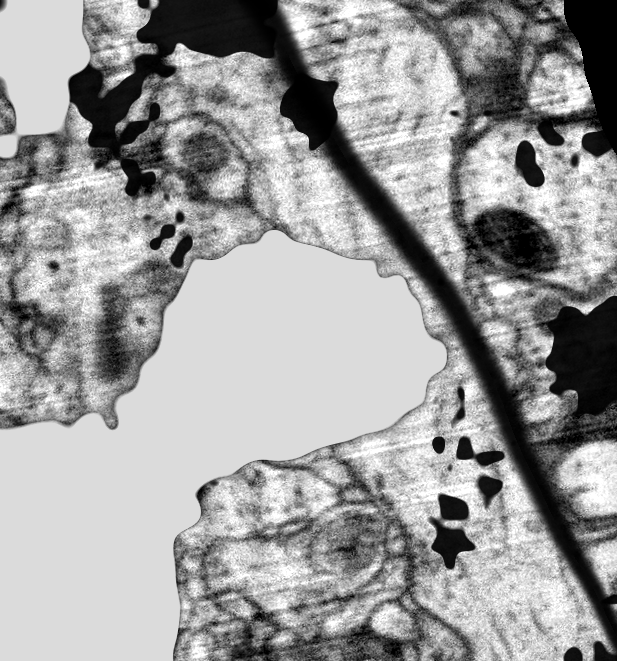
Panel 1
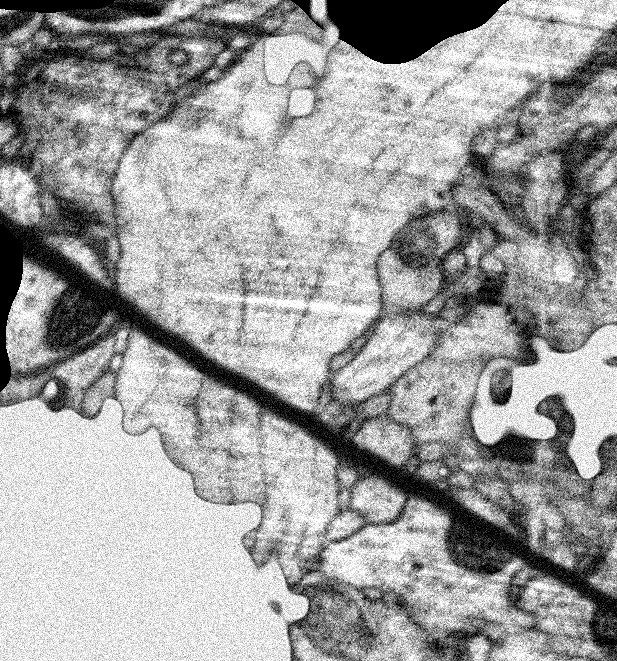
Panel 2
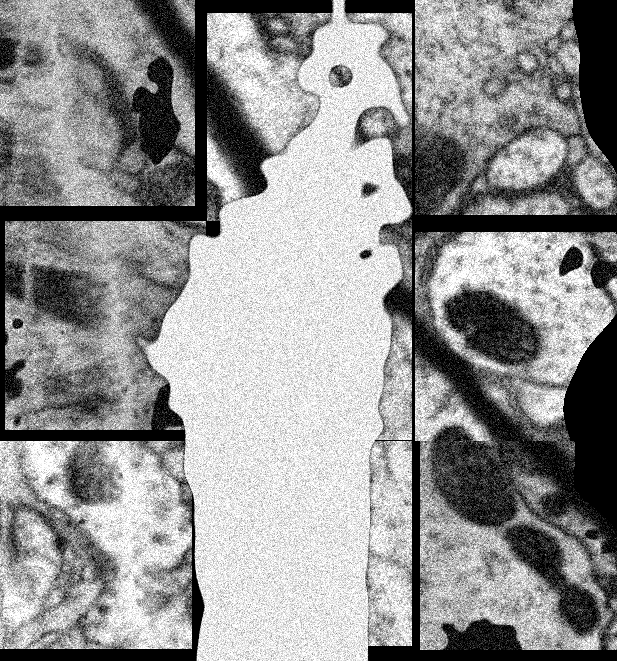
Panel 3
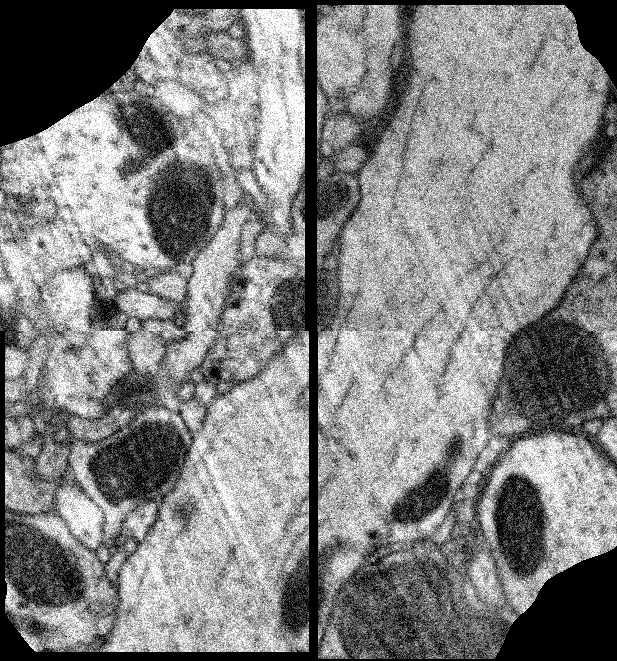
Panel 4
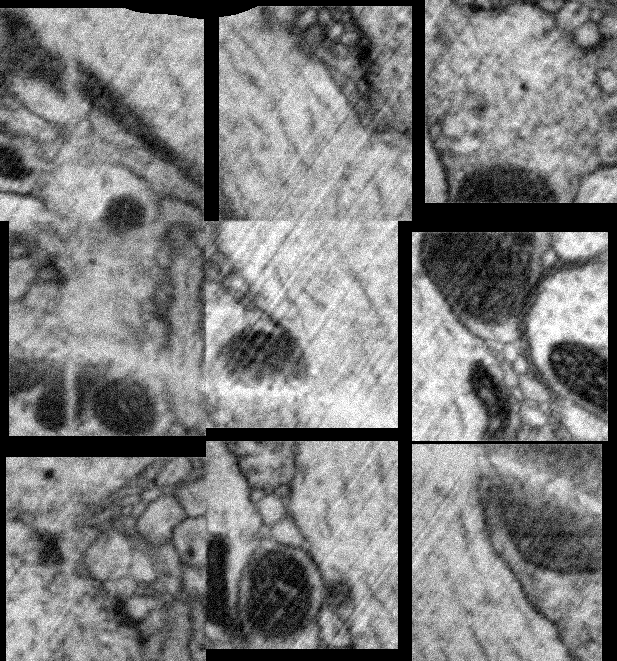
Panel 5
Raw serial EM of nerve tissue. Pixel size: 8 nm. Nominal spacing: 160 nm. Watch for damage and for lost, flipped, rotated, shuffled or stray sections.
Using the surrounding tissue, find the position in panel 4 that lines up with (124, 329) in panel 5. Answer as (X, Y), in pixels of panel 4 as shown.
(230, 151)

